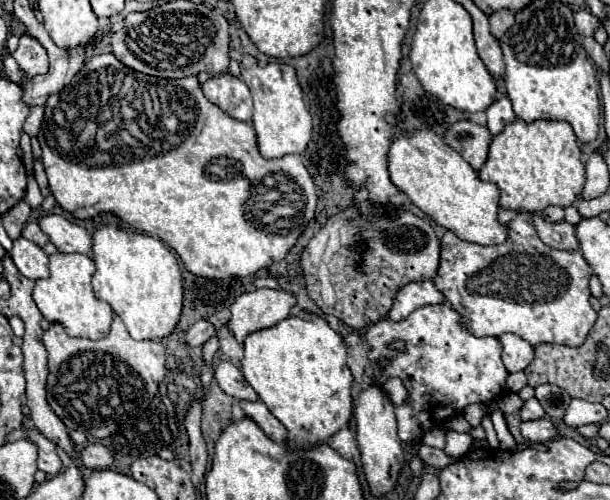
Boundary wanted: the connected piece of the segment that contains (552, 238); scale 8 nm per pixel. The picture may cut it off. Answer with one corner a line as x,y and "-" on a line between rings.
539,214
533,216
533,224
535,224
535,230
537,230
539,238
543,240
543,244
549,244
551,248
567,250
567,252
579,250
579,240
577,240
577,234
575,234
575,226
571,226
567,222
549,224

